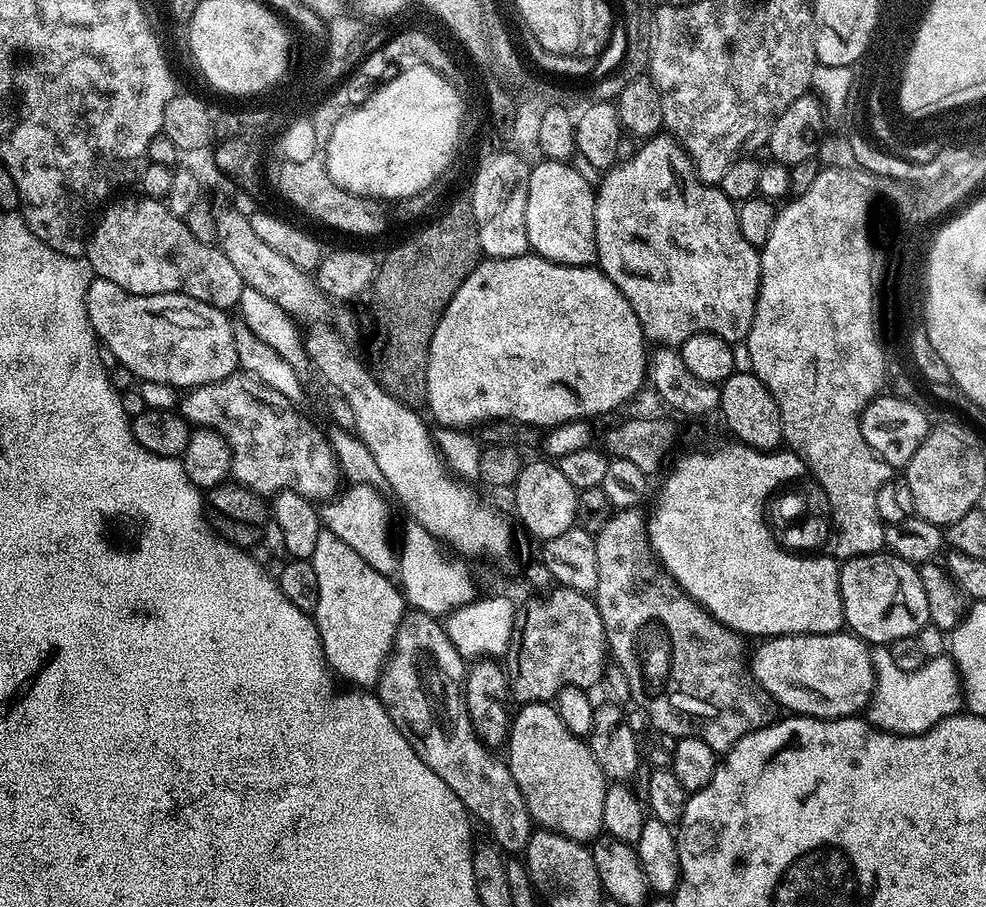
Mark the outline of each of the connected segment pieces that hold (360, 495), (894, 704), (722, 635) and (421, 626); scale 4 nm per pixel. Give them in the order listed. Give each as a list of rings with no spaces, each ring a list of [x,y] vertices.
[[[366,483],[349,485],[320,510],[325,529],[351,546],[374,570],[392,576],[399,571],[399,555],[390,540],[390,506],[377,487]]]
[[[873,647],[870,653],[876,681],[866,707],[866,719],[873,728],[895,732],[898,736],[917,736],[930,730],[938,721],[961,711],[963,690],[959,670],[951,655],[925,659],[924,663],[907,672],[896,665],[894,658],[890,658],[887,647]]]
[[[640,510],[617,511],[602,526],[602,530],[595,533],[595,538],[598,550],[598,586],[594,599],[598,614],[602,614],[606,648],[611,659],[612,656],[616,659],[616,664],[628,683],[629,694],[636,699],[637,706],[652,719],[653,726],[672,736],[671,738],[697,736],[717,754],[723,754],[743,736],[769,723],[769,701],[758,691],[746,652],[744,656],[745,637],[732,628],[727,628],[722,621],[715,620],[664,571],[653,553],[652,543],[648,541],[645,513],[640,513]]]
[[[408,610],[397,626],[391,651],[380,670],[378,695],[394,726],[398,726],[398,730],[420,755],[422,762],[426,762],[426,766],[430,766],[430,770],[434,770],[434,774],[438,774],[438,778],[442,778],[442,782],[446,782],[446,786],[450,786],[450,790],[458,794],[465,808],[477,821],[480,819],[488,827],[488,832],[496,839],[497,846],[520,854],[528,847],[528,840],[534,831],[534,821],[507,763],[501,757],[499,760],[496,754],[476,737],[476,732],[472,729],[464,701],[465,671],[465,657],[461,656],[452,644],[445,625],[435,615]]]

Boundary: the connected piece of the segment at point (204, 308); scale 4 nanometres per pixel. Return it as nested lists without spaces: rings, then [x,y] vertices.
[[[93,278],[88,287],[88,293],[84,299],[86,302],[86,310],[88,317],[92,323],[92,329],[96,331],[96,335],[103,347],[108,348],[116,355],[116,360],[124,368],[129,368],[134,375],[140,376],[141,381],[149,380],[150,382],[162,382],[169,384],[171,388],[177,390],[191,390],[193,388],[200,388],[204,384],[213,384],[219,380],[224,380],[227,376],[233,375],[238,368],[238,350],[234,346],[234,334],[232,333],[233,321],[228,320],[229,313],[222,308],[215,308],[210,306],[203,300],[190,297],[186,293],[172,292],[172,293],[158,293],[158,294],[142,294],[130,293],[122,289],[120,286],[115,285],[114,282],[108,280]]]

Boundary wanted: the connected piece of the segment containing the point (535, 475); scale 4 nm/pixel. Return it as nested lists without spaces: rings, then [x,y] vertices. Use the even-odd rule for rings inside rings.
[[[551,459],[532,460],[521,467],[514,485],[514,516],[524,523],[524,528],[532,536],[537,536],[537,541],[543,542],[550,538],[558,538],[558,534],[566,534],[576,524],[576,493],[577,488],[570,486],[570,481],[562,474],[559,463]]]

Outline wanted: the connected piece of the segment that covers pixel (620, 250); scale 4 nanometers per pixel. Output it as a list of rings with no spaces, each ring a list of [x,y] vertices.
[[[657,134],[647,137],[641,144],[644,145],[629,160],[621,159],[615,166],[607,169],[603,173],[604,181],[595,189],[596,259],[600,271],[610,278],[610,282],[614,282],[614,286],[618,286],[618,290],[622,290],[626,302],[634,306],[634,314],[638,314],[638,322],[642,326],[645,337],[653,345],[679,346],[686,342],[686,338],[699,332],[713,332],[729,342],[747,341],[748,331],[754,322],[756,299],[760,293],[760,253],[757,245],[746,242],[746,238],[742,238],[742,230],[738,230],[737,205],[720,187],[701,180],[696,167],[692,165],[692,157],[675,135]]]

